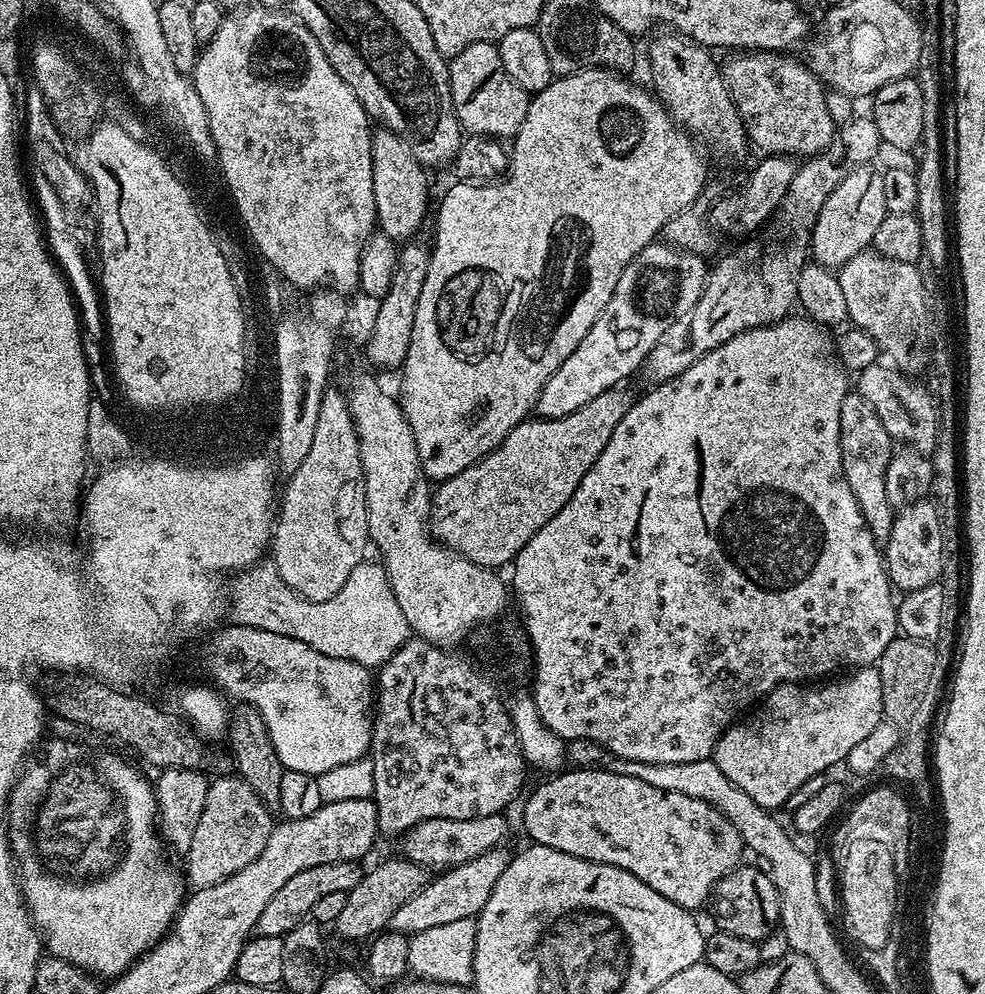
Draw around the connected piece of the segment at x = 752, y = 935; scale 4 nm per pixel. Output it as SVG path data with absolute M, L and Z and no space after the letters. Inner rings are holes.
M737 866L731 872L727 872L722 879L716 884L712 890L710 897L710 908L712 904L712 916L716 919L715 927L726 934L738 934L738 938L746 938L761 942L771 935L774 931L773 925L768 925L768 920L772 922L780 919L780 899L778 898L778 890L774 886L774 882L767 874L767 871L761 871L759 867L744 868L745 866Z

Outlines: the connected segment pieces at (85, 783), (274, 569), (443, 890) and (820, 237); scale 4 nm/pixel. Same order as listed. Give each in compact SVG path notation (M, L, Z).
M64 740L46 744L40 760L33 759L21 771L8 798L6 813L8 842L18 865L28 915L51 955L101 977L122 976L167 936L186 899L186 880L164 861L166 848L158 831L156 793L151 779L147 780L134 765L112 752L91 752Z
M271 558L261 559L251 568L239 573L230 584L230 616L236 622L242 622L258 630L270 630L270 634L282 634L286 638L298 638L298 642L306 642L314 650L326 654L330 658L353 660L369 670L379 669L402 645L410 639L410 629L406 622L406 614L402 614L402 606L398 606L398 598L394 598L394 590L384 573L383 563L368 564L361 562L350 570L350 578L334 598L326 598L322 602L307 600L298 595L286 582L282 582L282 574L278 574L278 566Z
M504 846L492 849L458 867L445 869L436 875L438 877L434 880L429 879L414 898L410 898L410 901L403 903L394 912L389 927L393 931L412 936L422 930L433 929L434 926L444 926L449 922L458 922L461 918L478 916L490 898L494 882L502 876L502 872L511 860L511 853L506 849Z
M876 166L855 168L850 170L850 174L846 174L846 178L826 198L810 229L811 246L808 248L815 263L838 270L871 245L875 231L887 216L886 201L883 199L883 177L883 171L879 167L876 169Z

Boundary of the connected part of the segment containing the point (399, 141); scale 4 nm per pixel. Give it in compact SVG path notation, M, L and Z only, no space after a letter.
M380 126L375 129L372 133L372 169L374 170L374 206L376 207L376 223L378 225L379 231L382 231L387 234L391 240L397 242L408 242L413 239L412 236L416 231L419 230L420 227L424 224L424 219L429 219L430 216L430 208L428 212L428 176L426 173L425 165L420 164L418 162L418 158L414 158L414 154L410 150L410 146L407 144L402 137L398 134L394 134L389 128Z

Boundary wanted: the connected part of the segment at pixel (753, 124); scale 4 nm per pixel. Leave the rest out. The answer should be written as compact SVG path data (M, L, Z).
M744 50L732 54L728 61L723 61L722 71L728 87L730 98L738 110L744 123L744 133L753 145L761 148L761 153L770 156L790 156L793 158L809 158L824 152L832 143L832 137L838 131L838 125L826 111L824 94L825 85L808 69L807 63L791 60L791 55L779 52L757 52Z

